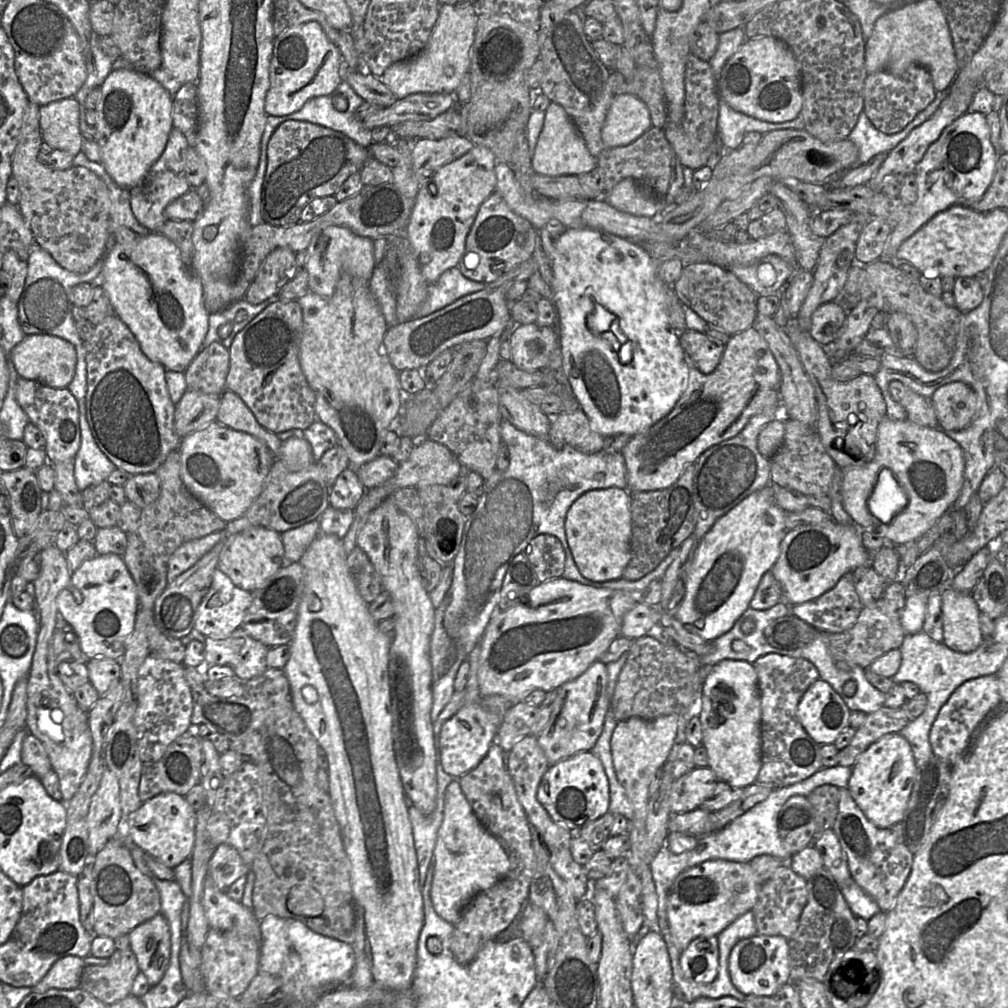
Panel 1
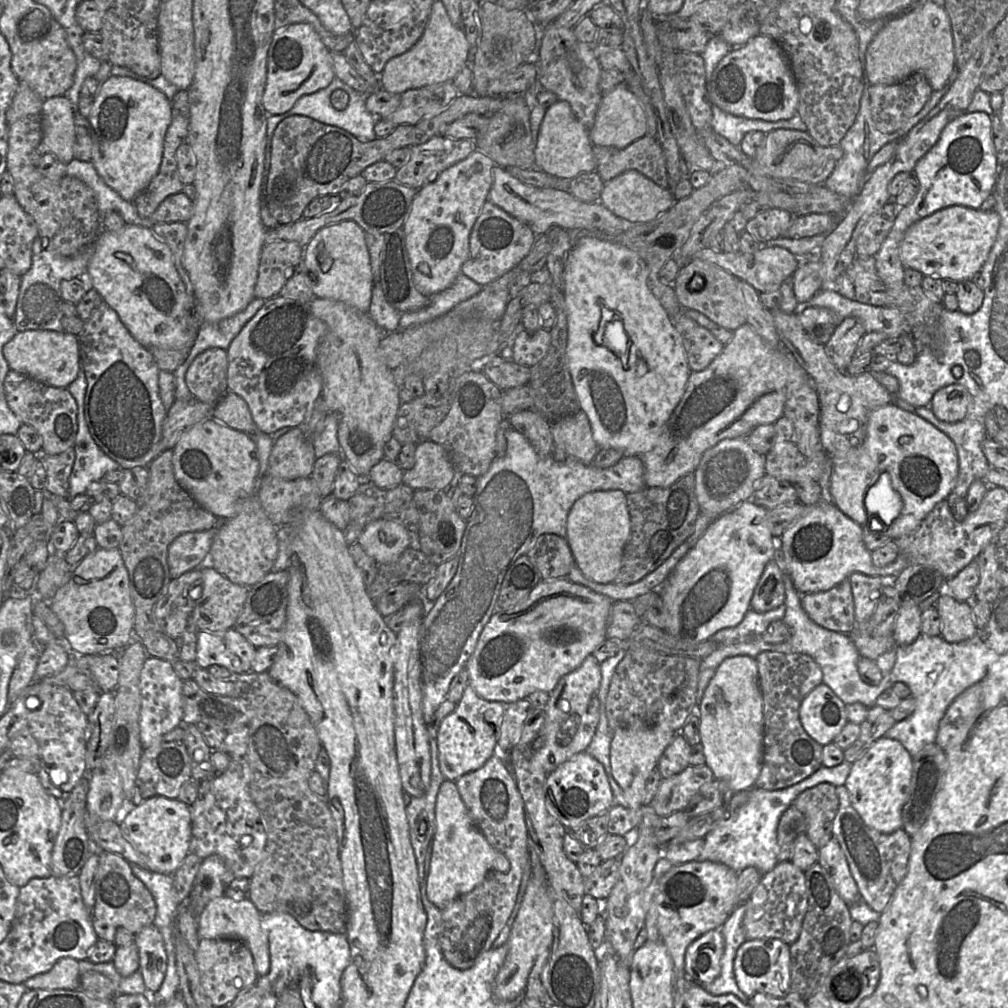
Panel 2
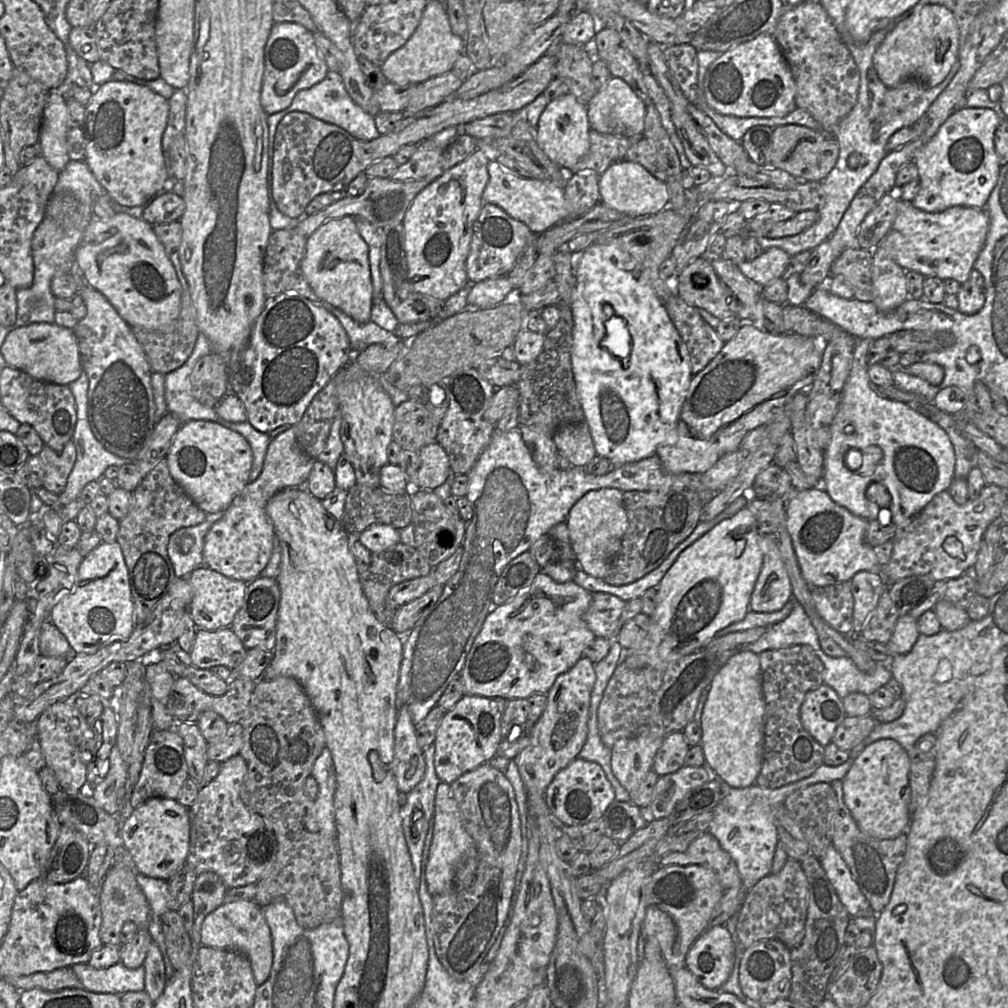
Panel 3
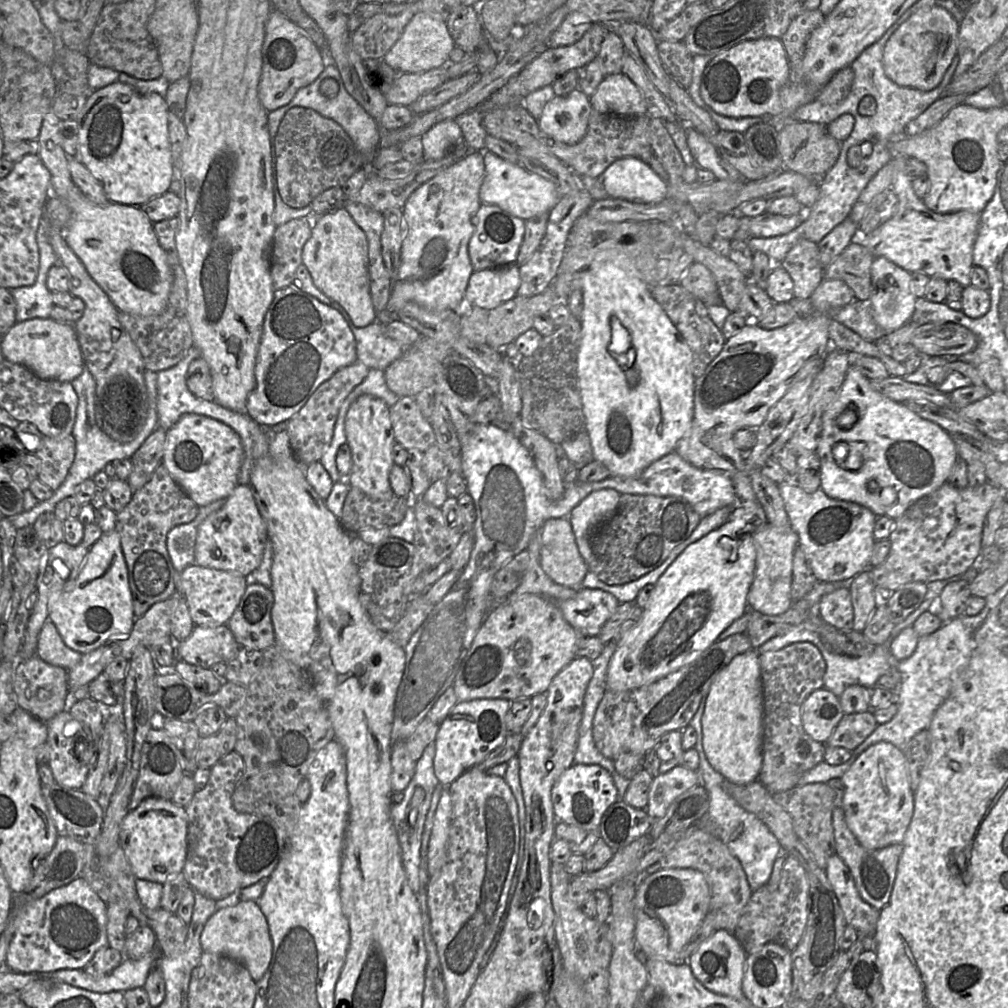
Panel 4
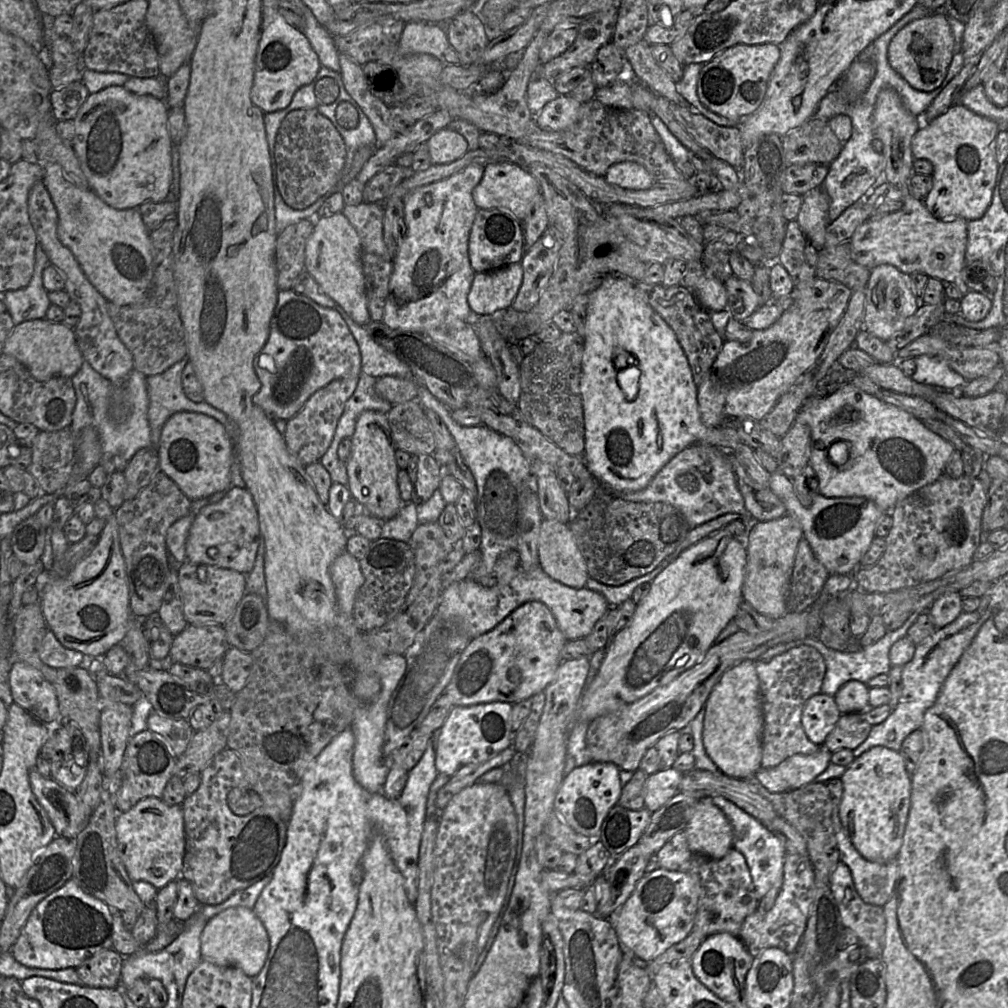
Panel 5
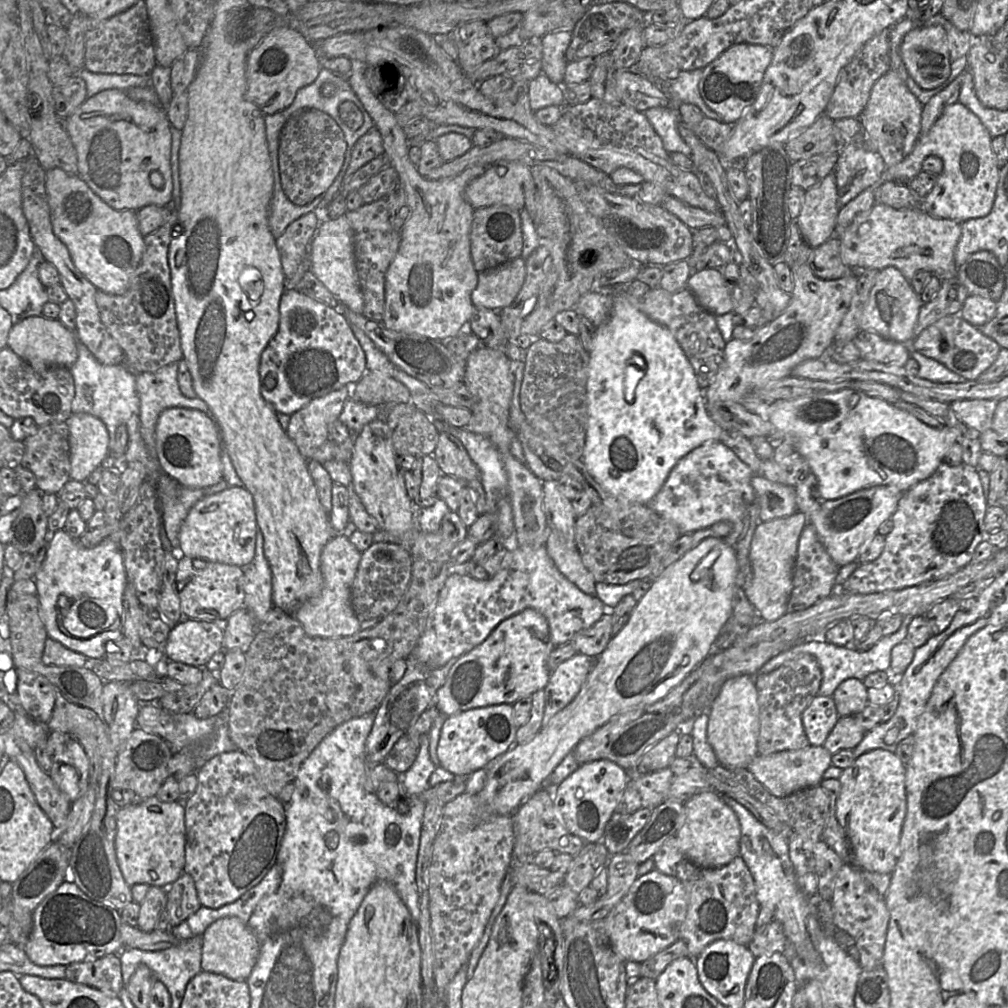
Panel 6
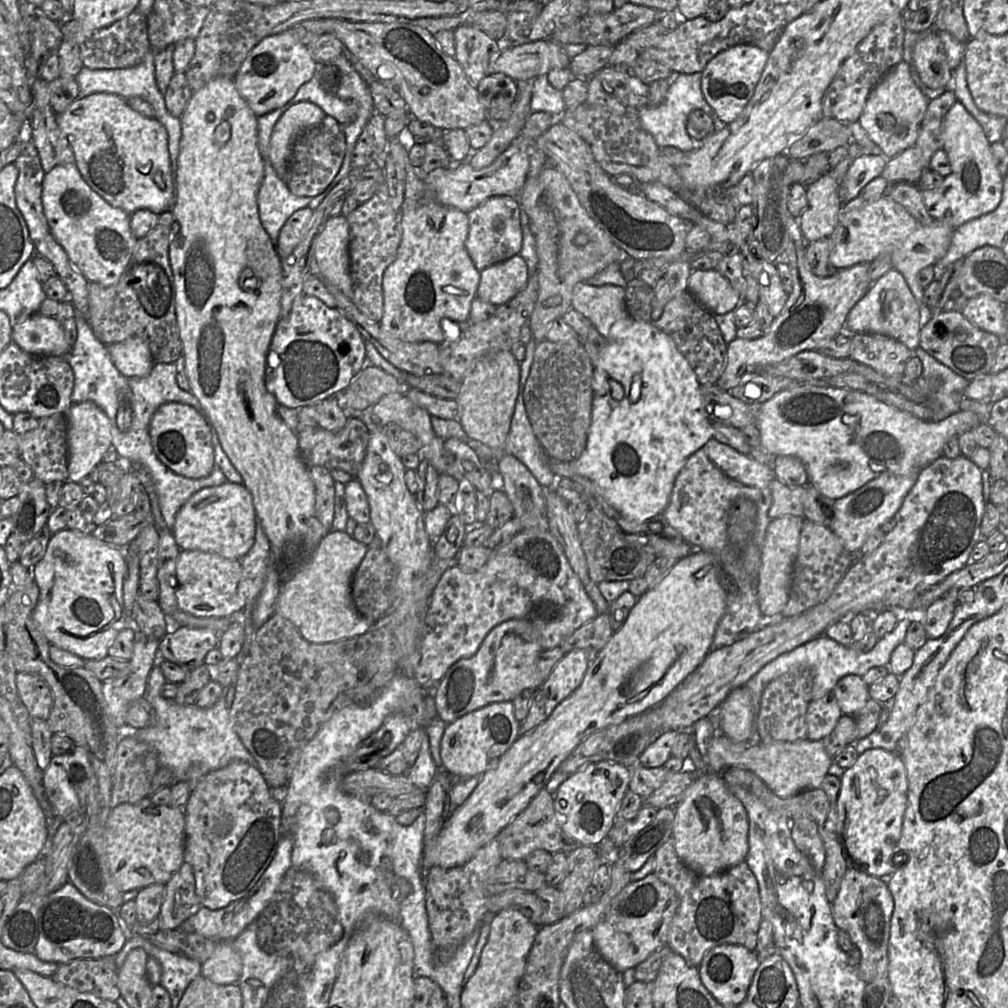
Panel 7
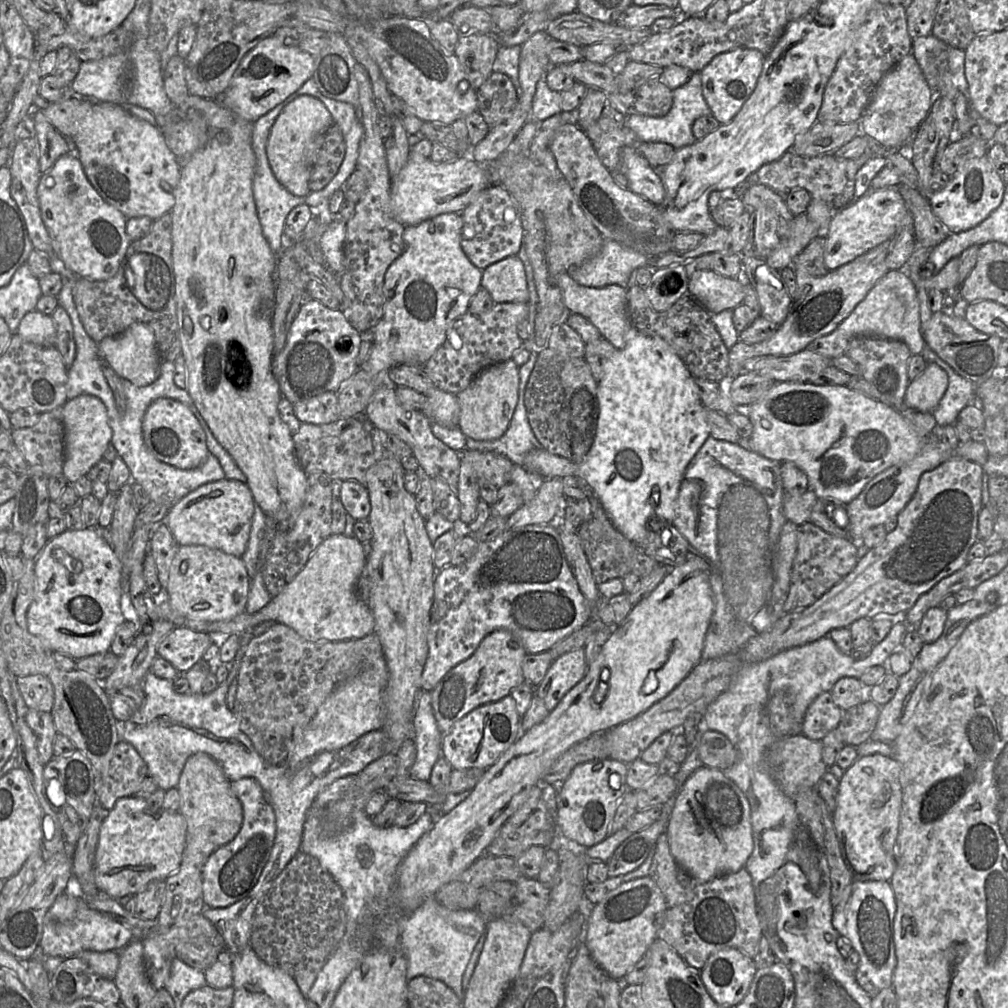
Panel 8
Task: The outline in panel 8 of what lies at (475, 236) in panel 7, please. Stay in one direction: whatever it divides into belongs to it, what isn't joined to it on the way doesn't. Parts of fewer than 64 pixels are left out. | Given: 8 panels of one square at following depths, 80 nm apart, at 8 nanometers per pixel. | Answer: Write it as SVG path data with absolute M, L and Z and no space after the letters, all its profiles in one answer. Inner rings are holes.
M494 183L479 192L461 216L461 247L477 268L484 270L493 263L518 254L524 238L521 212L518 203L503 186Z

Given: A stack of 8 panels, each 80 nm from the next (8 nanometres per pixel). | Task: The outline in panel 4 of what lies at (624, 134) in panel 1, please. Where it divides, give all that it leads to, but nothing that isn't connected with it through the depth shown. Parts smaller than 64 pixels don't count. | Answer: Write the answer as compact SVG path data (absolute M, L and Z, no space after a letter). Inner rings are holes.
M622 73L605 76L589 101L592 109L600 113L623 117L647 114L646 103L638 88Z

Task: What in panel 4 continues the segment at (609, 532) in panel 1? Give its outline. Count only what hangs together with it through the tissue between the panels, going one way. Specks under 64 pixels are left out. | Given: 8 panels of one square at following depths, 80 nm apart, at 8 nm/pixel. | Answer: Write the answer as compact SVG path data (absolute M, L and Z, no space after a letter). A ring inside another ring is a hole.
M611 488L593 491L569 515L577 547L588 568L593 557L591 536L616 513L620 496L618 491Z

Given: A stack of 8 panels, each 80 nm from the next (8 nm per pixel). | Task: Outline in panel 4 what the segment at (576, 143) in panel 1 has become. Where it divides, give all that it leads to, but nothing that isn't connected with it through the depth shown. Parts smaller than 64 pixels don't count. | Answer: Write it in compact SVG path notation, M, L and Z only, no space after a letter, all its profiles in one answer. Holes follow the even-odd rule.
M576 88L547 102L538 125L546 136L573 145L585 135L591 109L589 97Z

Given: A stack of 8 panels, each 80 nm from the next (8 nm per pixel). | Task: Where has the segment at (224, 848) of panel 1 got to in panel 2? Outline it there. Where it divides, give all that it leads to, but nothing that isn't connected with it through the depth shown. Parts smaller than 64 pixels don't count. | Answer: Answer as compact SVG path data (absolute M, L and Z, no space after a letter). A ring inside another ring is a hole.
M210 855L204 859L189 896L193 914L198 916L212 899L223 896L234 878L220 856Z

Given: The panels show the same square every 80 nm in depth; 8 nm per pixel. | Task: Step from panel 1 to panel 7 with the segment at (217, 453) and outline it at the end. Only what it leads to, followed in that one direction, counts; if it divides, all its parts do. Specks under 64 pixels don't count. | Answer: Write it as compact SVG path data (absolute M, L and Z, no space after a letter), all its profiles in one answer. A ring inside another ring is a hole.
M167 402L159 406L150 420L149 435L154 453L171 471L195 479L211 473L215 465L211 426L190 405Z

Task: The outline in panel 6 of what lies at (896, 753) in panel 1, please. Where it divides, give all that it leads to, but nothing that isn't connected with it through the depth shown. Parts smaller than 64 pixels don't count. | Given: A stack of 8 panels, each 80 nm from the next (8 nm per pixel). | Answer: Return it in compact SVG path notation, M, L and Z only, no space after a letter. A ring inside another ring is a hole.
M874 749L857 757L850 767L843 770L839 780L841 791L837 799L837 820L842 827L842 836L849 853L849 865L891 874L898 860L900 838L907 814L906 765L894 752Z

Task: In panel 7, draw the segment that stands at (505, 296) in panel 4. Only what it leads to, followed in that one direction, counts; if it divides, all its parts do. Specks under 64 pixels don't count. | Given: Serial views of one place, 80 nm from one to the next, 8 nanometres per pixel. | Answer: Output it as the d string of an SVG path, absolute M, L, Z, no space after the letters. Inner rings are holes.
M520 254L480 271L477 296L496 306L522 291L528 281L527 264Z

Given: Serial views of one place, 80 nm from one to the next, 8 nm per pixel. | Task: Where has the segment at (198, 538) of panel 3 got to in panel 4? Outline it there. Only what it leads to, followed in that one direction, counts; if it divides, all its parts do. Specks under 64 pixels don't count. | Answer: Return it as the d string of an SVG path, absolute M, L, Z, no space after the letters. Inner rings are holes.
M218 499L206 506L198 508L198 514L189 523L173 527L166 537L166 548L177 572L194 563L195 542L199 525L211 513L219 510L225 499Z

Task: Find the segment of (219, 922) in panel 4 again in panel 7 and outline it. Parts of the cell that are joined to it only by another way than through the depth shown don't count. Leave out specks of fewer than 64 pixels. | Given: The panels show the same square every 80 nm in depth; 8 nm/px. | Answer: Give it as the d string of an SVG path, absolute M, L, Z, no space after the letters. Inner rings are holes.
M232 941L216 942L212 955L201 964L201 974L216 984L237 984L242 972L242 959Z

